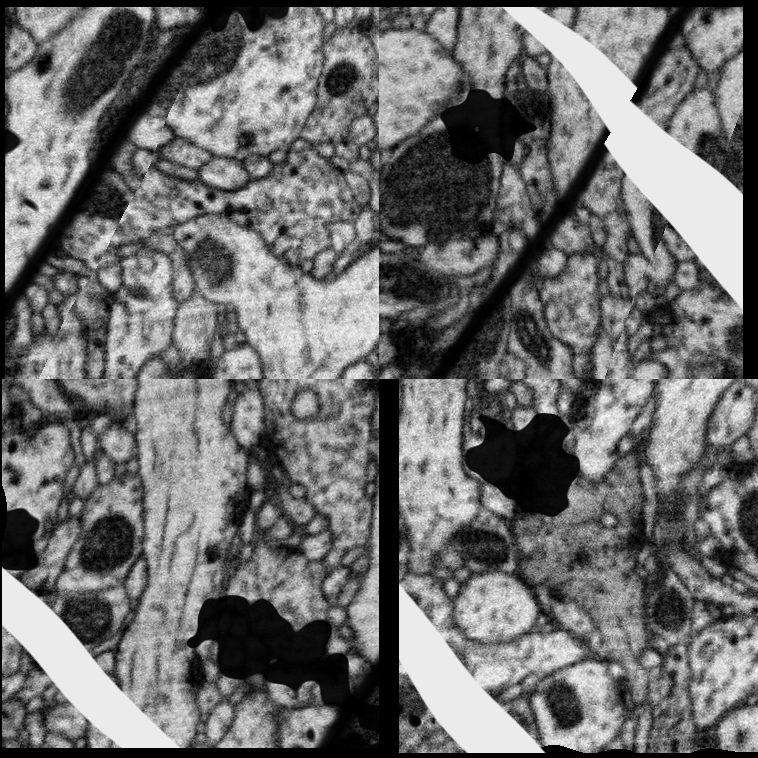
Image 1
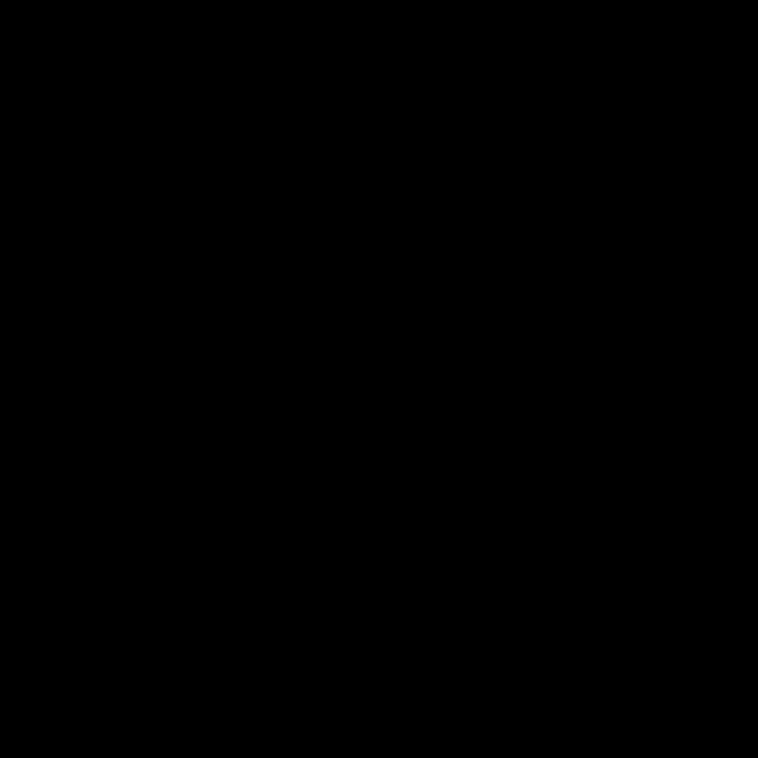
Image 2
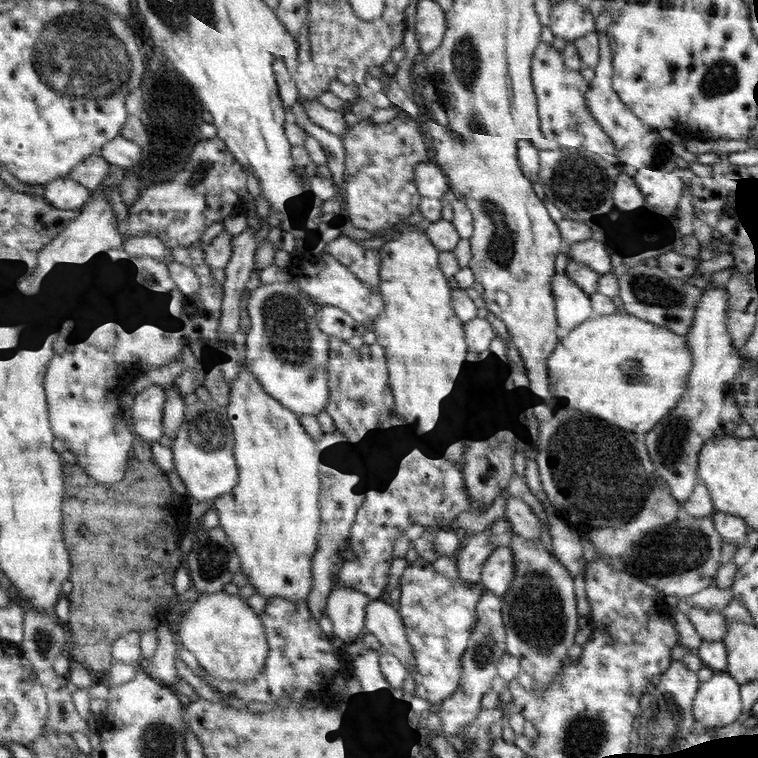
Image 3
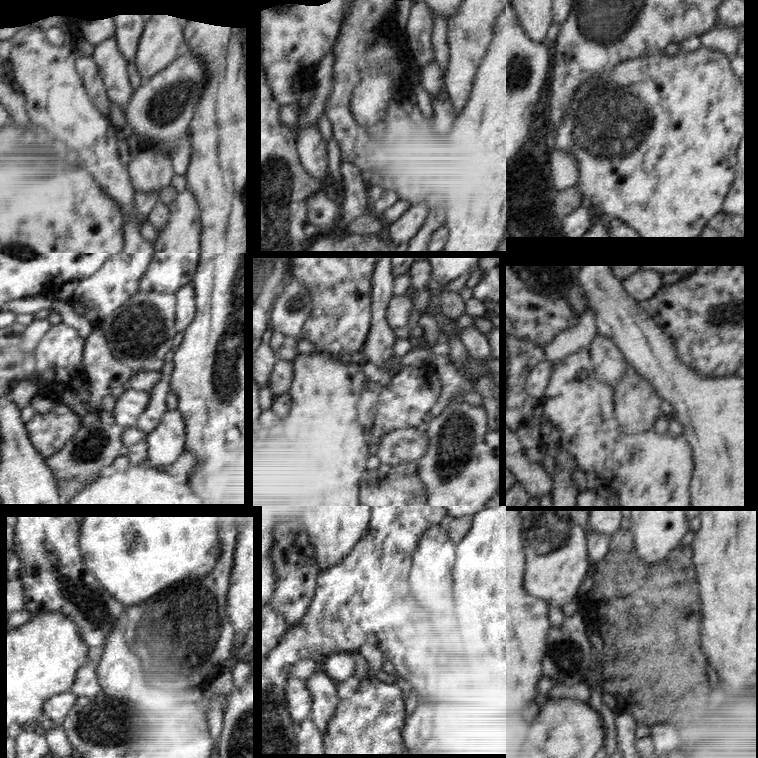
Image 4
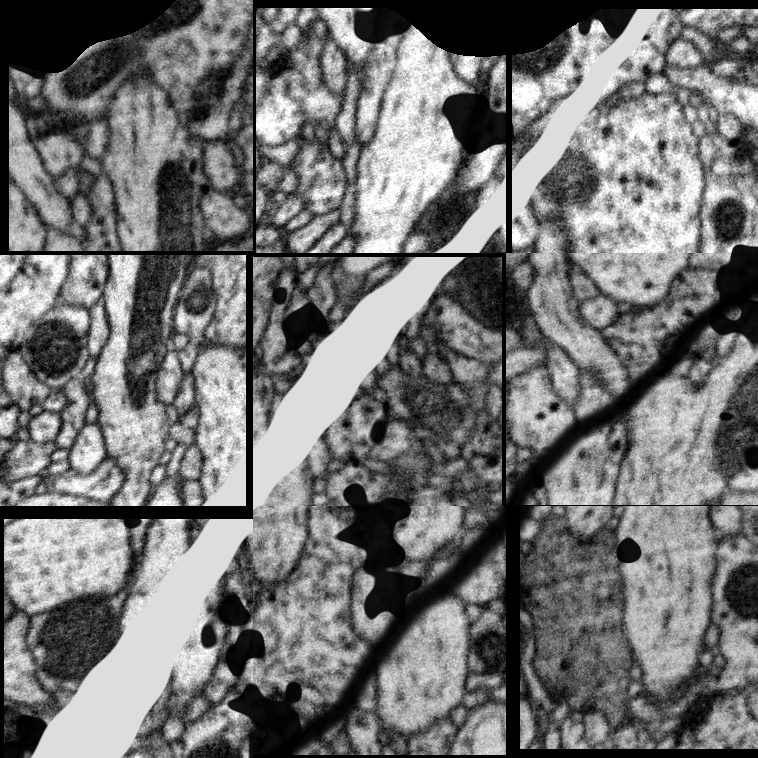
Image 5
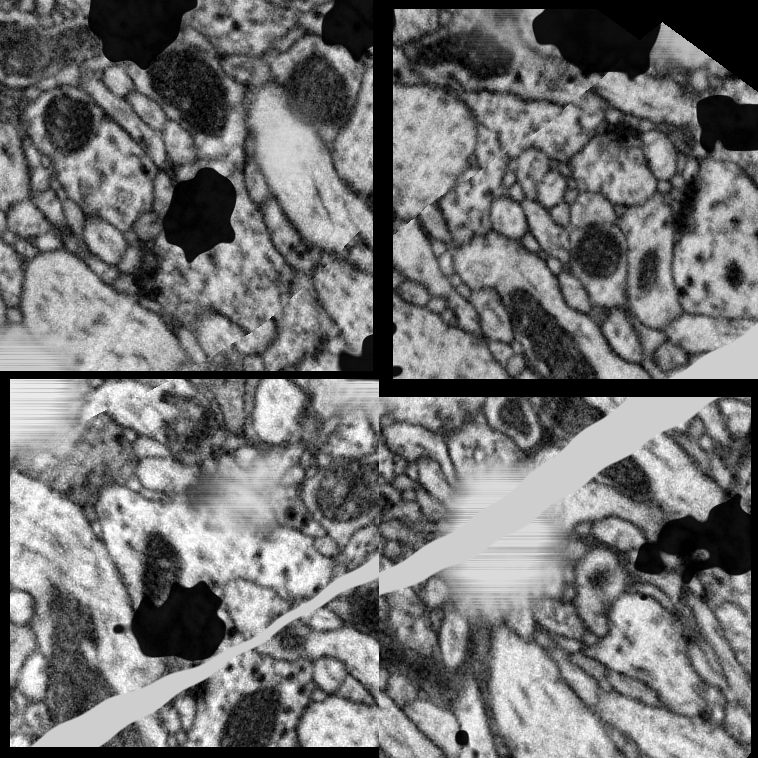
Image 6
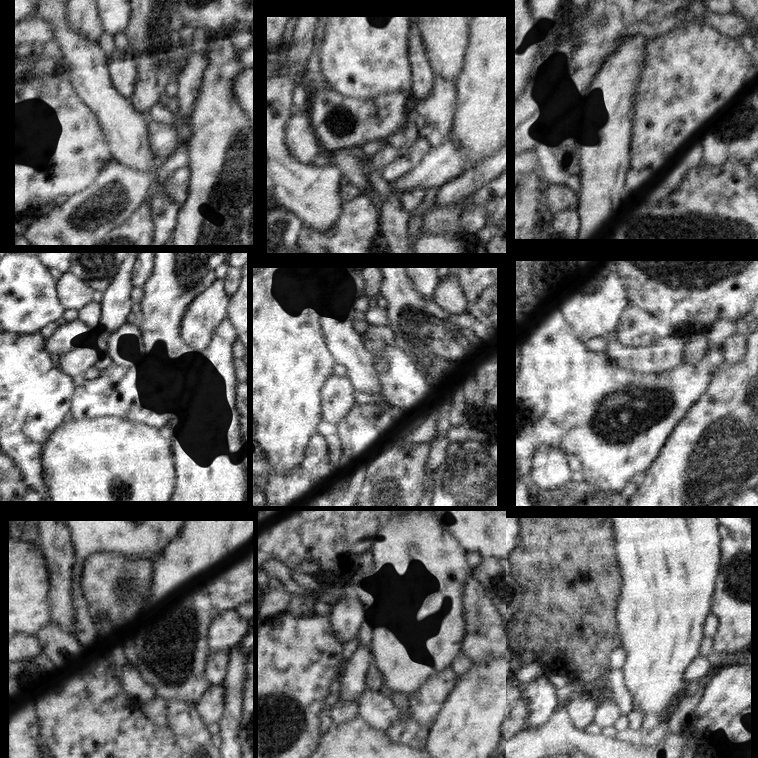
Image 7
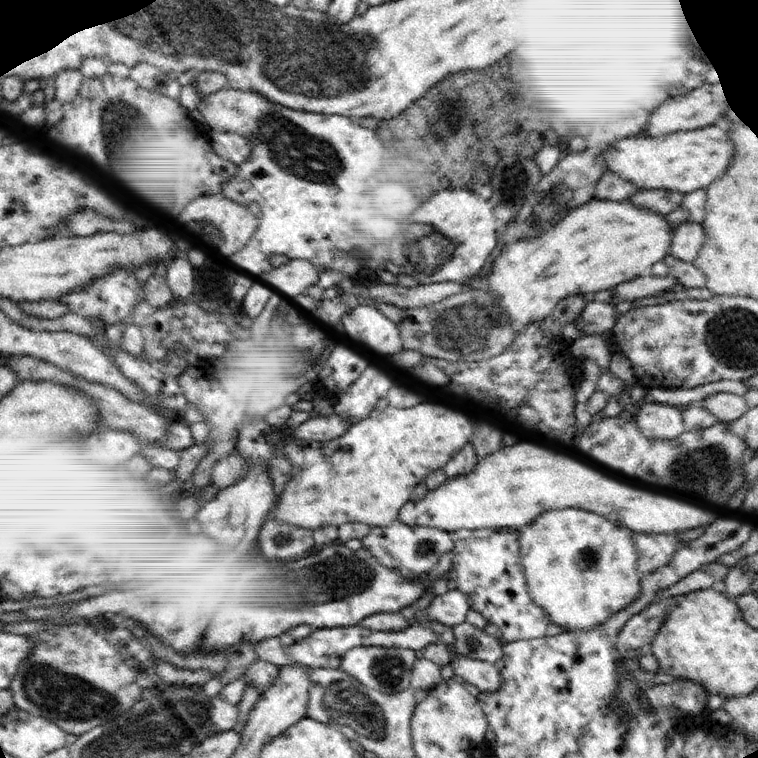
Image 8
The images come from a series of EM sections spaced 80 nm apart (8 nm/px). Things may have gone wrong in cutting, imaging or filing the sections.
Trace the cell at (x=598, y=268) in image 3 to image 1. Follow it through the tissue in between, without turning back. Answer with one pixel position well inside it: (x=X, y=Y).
(x=69, y=720)

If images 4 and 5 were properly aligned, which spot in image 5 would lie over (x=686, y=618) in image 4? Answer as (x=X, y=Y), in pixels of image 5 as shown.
(x=611, y=601)

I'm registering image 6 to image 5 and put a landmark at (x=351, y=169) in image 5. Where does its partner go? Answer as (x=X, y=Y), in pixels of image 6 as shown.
(x=555, y=644)

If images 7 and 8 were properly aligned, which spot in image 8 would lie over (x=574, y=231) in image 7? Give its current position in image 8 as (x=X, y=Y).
(x=178, y=270)

